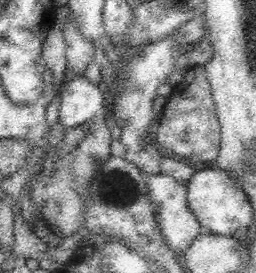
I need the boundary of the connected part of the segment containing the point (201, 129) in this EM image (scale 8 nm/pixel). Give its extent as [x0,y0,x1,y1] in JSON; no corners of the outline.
[156,66,220,162]

